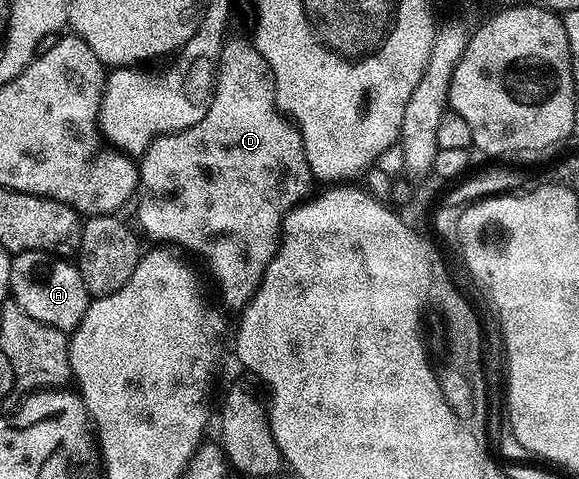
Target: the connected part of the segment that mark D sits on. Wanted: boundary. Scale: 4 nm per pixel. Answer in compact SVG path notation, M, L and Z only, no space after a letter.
M228 40L224 44L219 56L219 74L215 76L215 94L211 97L211 106L205 115L205 119L201 119L201 123L193 123L193 127L182 129L179 133L166 133L163 137L158 137L141 155L138 166L137 202L139 201L140 225L138 225L138 228L144 234L147 232L155 240L152 242L170 243L172 246L180 247L190 254L192 254L191 252L200 253L207 259L207 263L223 291L226 303L232 305L235 311L242 310L243 306L255 294L255 289L263 278L265 267L269 267L273 255L279 249L279 234L283 228L284 215L292 206L302 202L312 192L311 185L313 186L309 159L305 159L305 147L301 143L299 128L280 113L275 102L275 84L273 83L273 75L269 71L269 63L265 63L263 56L255 50L254 44L251 44L248 40L247 42Z

